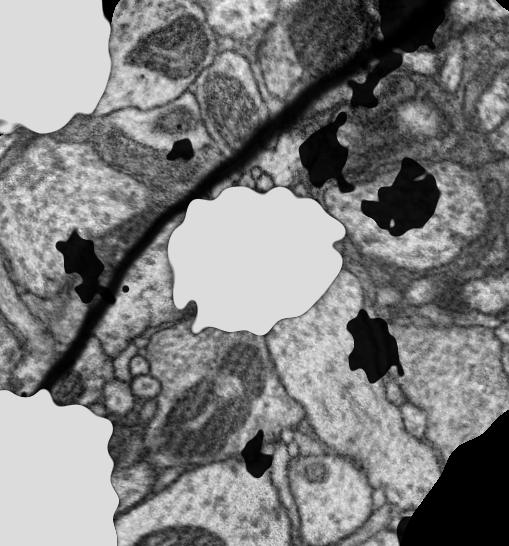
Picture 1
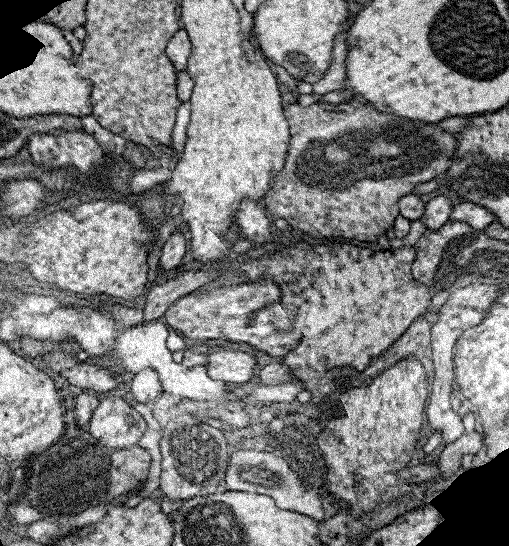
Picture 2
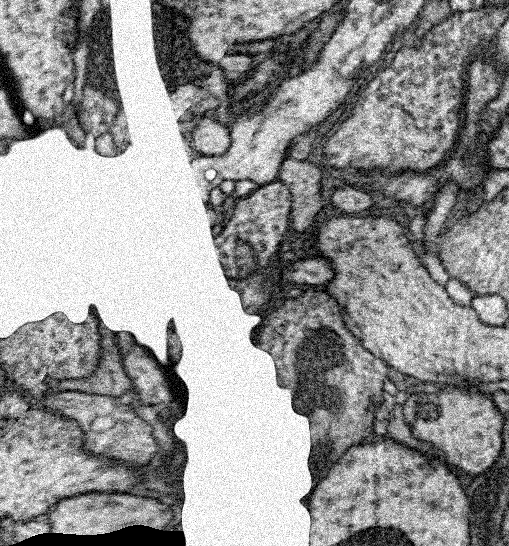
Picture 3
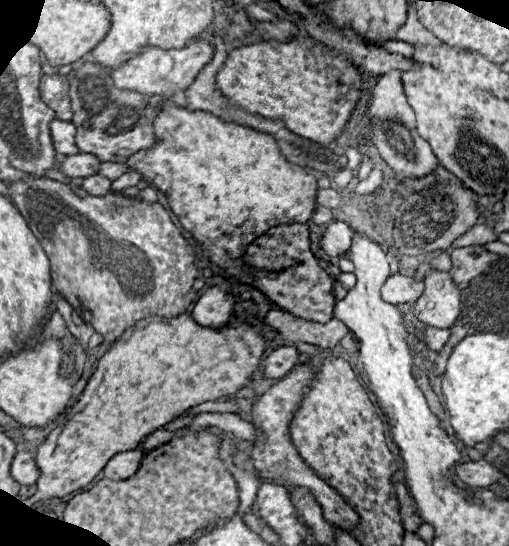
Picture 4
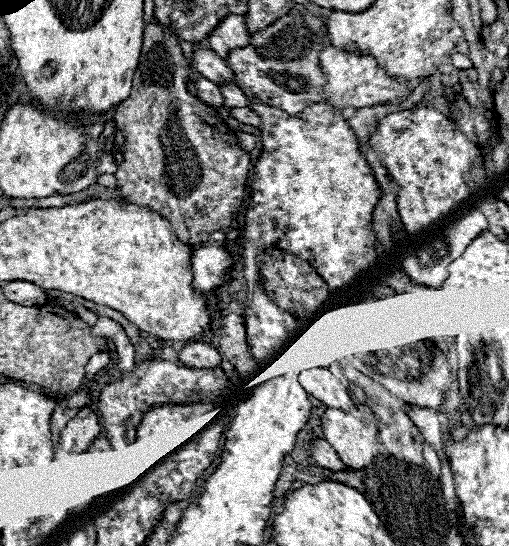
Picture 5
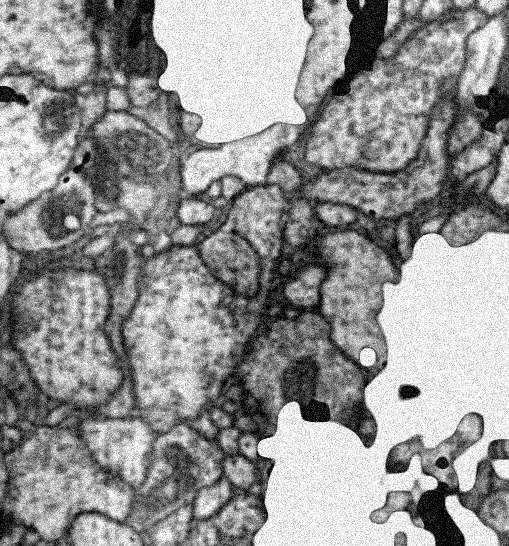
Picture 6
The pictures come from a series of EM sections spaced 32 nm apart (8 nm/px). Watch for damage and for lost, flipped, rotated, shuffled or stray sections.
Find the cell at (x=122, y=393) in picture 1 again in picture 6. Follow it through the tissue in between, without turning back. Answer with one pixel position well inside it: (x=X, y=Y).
(x=241, y=472)

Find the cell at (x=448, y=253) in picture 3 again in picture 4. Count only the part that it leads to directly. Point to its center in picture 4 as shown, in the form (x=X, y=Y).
(x=179, y=489)

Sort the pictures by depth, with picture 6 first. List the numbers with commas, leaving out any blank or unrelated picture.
6, 5, 4, 3, 2, 1

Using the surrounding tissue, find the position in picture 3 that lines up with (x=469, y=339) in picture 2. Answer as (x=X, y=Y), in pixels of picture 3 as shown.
(x=68, y=436)

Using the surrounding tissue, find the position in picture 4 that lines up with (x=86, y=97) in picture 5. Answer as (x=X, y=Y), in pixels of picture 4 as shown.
(x=26, y=305)

